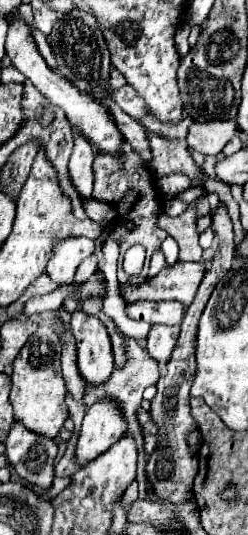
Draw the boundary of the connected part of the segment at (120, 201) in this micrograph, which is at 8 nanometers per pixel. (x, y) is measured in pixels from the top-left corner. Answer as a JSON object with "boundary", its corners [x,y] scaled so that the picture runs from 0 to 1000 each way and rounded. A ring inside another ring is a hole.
{"boundary":[[[512,271],[512,323],[496,323],[480,312],[480,301],[464,301],[464,293],[431,293],[431,286],[391,286],[383,305],[375,305],[375,320],[383,320],[383,350],[375,350],[375,368],[456,379],[480,394],[480,406],[504,413],[536,413],[544,428],[520,436],[520,447],[496,450],[484,458],[484,475],[472,490],[472,520],[484,531],[524,529],[544,518],[516,518],[492,499],[496,480],[504,471],[528,458],[569,458],[589,467],[585,497],[573,507],[552,514],[548,529],[573,529],[593,520],[609,477],[625,465],[649,462],[657,447],[673,443],[673,436],[657,428],[633,424],[633,402],[649,398],[641,387],[641,368],[633,368],[633,350],[617,338],[617,327],[601,323],[601,316],[577,316],[577,308],[560,308],[560,293],[544,293],[544,282],[528,279],[528,271]],[[657,439],[657,443],[641,443]]]}

